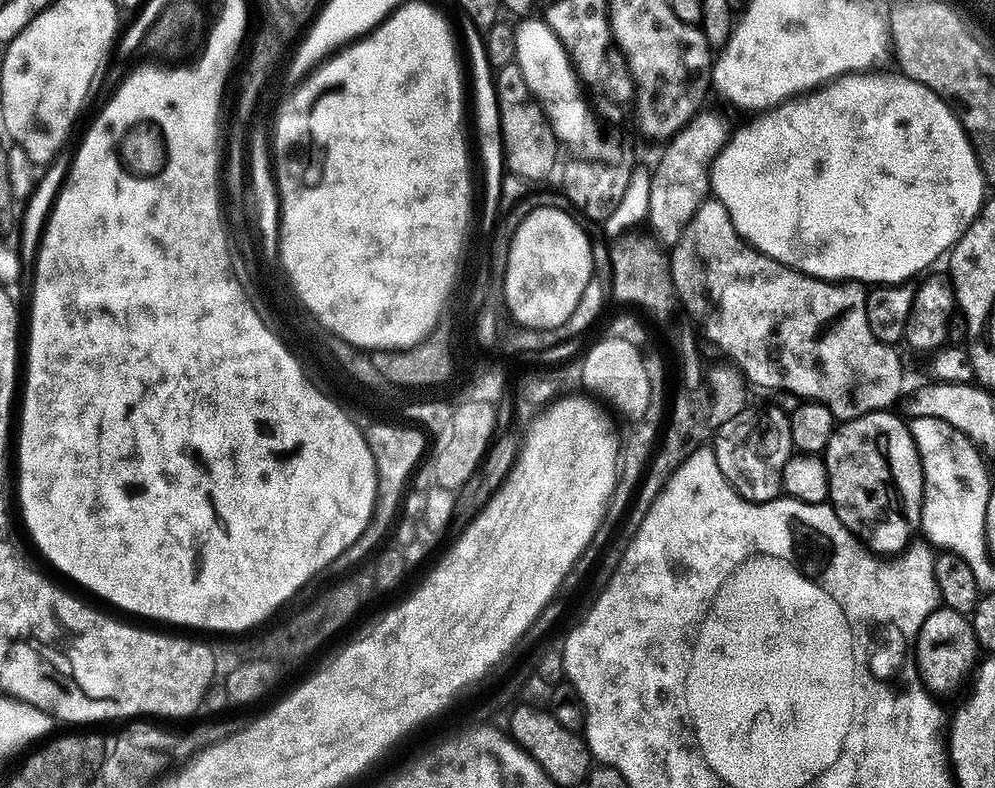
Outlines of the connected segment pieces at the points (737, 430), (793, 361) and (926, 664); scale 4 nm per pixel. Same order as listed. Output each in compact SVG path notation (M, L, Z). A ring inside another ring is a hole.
M748 406L717 429L714 447L718 458L718 470L726 474L730 486L742 498L755 504L764 504L781 495L782 466L786 466L786 462L794 454L788 418L789 413L775 406Z
M714 198L704 199L698 206L694 218L686 226L682 238L671 245L670 263L672 266L672 281L676 287L676 294L679 303L696 319L695 327L704 331L704 336L720 352L725 352L734 363L740 367L739 375L753 388L773 388L773 393L789 392L799 396L801 401L815 402L826 406L830 414L836 416L837 421L853 420L862 414L871 412L882 412L893 407L892 403L900 396L900 391L904 388L904 364L900 361L897 349L893 345L882 342L874 338L874 330L870 330L870 322L866 322L866 292L861 285L855 282L833 282L830 280L819 280L813 276L808 276L805 272L794 270L766 254L762 254L758 249L747 244L734 230L730 222L730 214L722 202Z
M943 606L934 609L926 622L922 622L922 630L918 630L916 639L916 669L920 672L924 687L933 694L948 692L951 688L958 687L963 682L964 675L966 680L973 671L978 660L976 652L978 653L978 645L971 619L958 610Z

